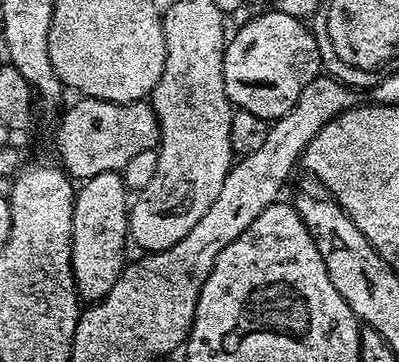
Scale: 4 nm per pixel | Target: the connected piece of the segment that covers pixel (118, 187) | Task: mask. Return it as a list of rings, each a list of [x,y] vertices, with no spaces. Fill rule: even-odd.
[[[122,173],[98,174],[86,179],[75,196],[75,236],[73,265],[75,288],[84,303],[100,302],[109,296],[117,280],[128,265],[129,247],[129,188]]]

